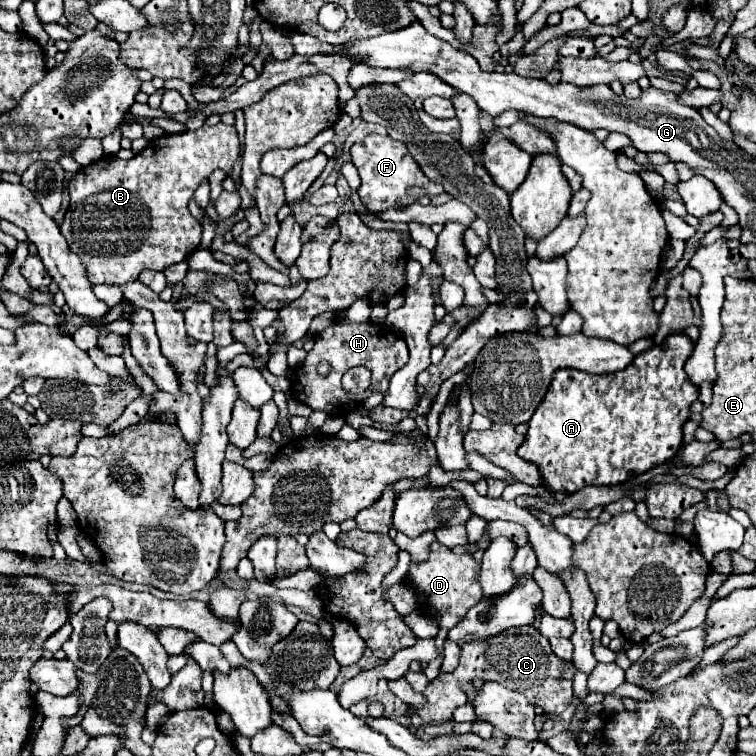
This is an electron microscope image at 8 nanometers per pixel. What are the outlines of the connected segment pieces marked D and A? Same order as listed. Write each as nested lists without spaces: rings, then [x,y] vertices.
[[[433,543],[429,561],[411,563],[405,583],[413,587],[415,595],[419,597],[419,605],[425,603],[425,613],[431,613],[433,619],[439,623],[439,627],[451,629],[465,617],[465,613],[473,605],[477,605],[477,601],[481,601],[481,587],[475,575],[477,575],[477,563],[471,553],[455,555],[451,549]]]
[[[671,333],[671,337],[665,337],[665,345],[655,345],[635,355],[633,363],[617,373],[589,375],[577,369],[559,369],[553,373],[547,395],[533,413],[529,431],[517,453],[541,469],[547,489],[567,493],[575,493],[587,485],[619,485],[673,459],[683,445],[683,425],[691,413],[689,405],[699,393],[699,387],[685,377],[683,369],[691,351],[693,341],[685,333]]]

